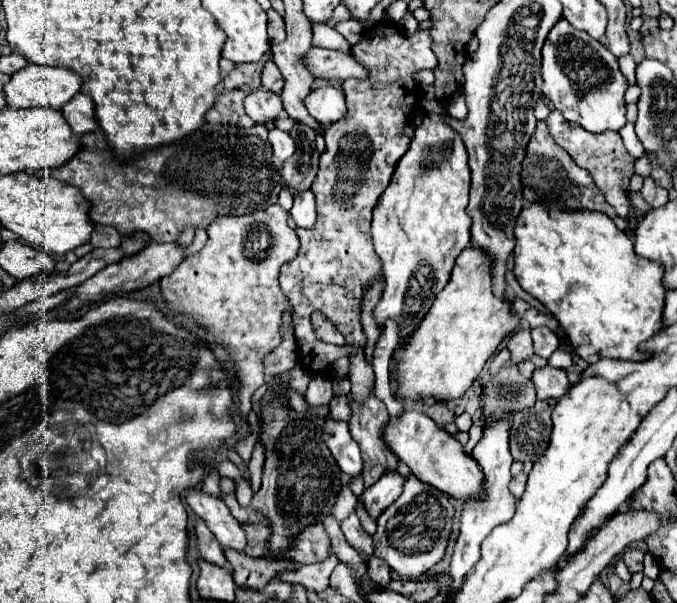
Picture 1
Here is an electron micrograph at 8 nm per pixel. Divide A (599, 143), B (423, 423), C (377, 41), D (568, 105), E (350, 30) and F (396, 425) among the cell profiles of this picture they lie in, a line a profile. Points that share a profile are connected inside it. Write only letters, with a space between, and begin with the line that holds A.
A
B F
C
D
E

